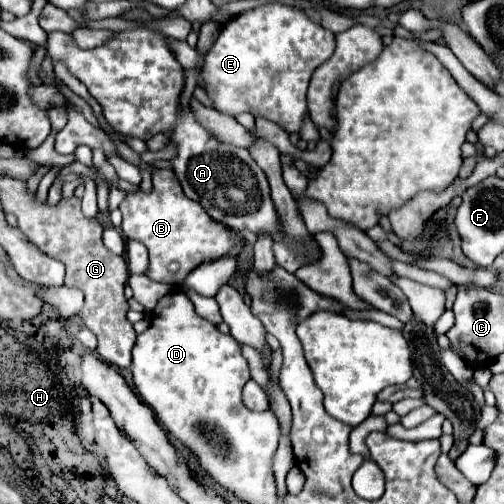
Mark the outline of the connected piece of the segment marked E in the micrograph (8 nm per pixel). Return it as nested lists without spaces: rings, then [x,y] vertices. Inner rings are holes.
[[[277,2],[253,8],[231,18],[205,56],[207,94],[223,114],[251,112],[273,120],[289,134],[299,134],[307,116],[309,78],[333,50],[335,34],[311,22],[303,12]]]

